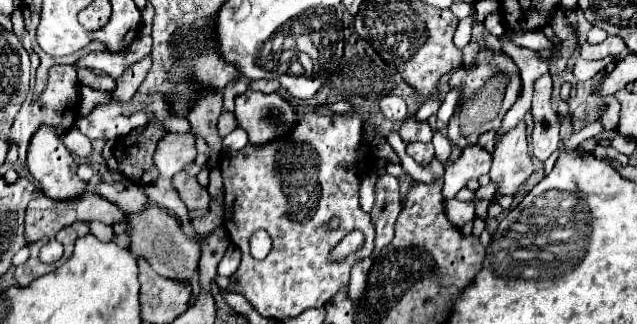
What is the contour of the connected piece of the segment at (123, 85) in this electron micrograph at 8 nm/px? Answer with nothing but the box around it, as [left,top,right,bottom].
[108,56,150,102]

